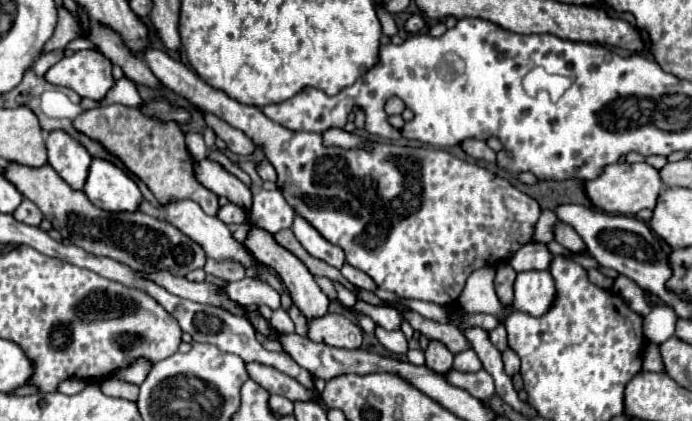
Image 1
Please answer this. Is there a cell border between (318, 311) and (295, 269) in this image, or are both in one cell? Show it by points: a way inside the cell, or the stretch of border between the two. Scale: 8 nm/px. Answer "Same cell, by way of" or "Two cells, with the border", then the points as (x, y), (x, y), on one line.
Same cell, by way of (320, 307)

